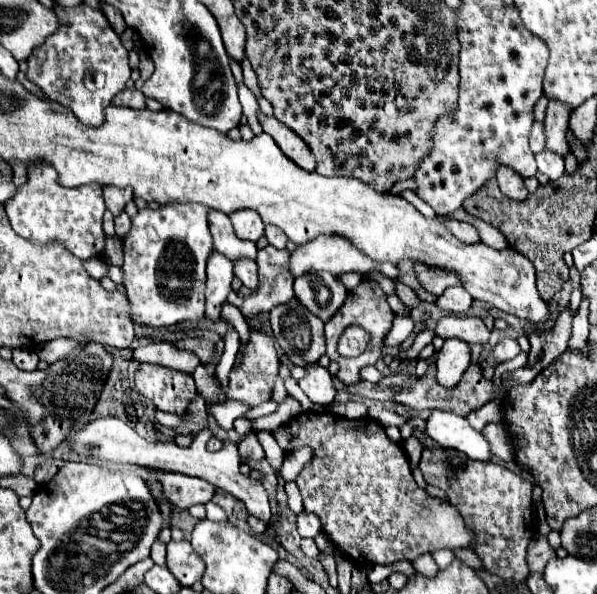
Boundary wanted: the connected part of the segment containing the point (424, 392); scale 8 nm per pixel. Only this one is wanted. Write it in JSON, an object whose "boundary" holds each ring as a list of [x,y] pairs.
{"boundary":[[[475,363],[471,364],[471,366],[463,372],[461,382],[459,382],[457,386],[453,386],[453,388],[441,386],[441,384],[437,382],[437,378],[435,378],[435,372],[431,372],[431,374],[425,374],[425,376],[421,376],[421,378],[417,378],[409,388],[397,390],[393,398],[395,398],[397,404],[409,406],[411,410],[451,410],[451,412],[455,412],[455,414],[459,414],[459,416],[467,416],[471,410],[477,410],[477,408],[481,408],[483,404],[493,401],[495,392],[498,390],[507,391],[508,389],[503,383],[497,386],[493,381],[485,380],[479,364]]]}

